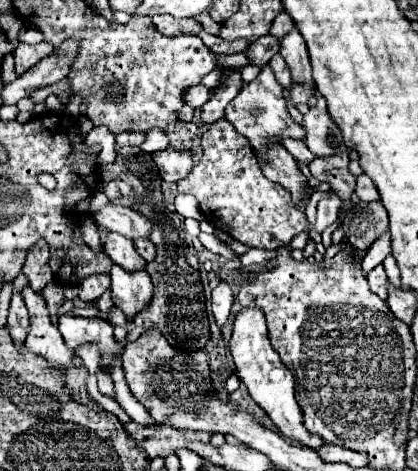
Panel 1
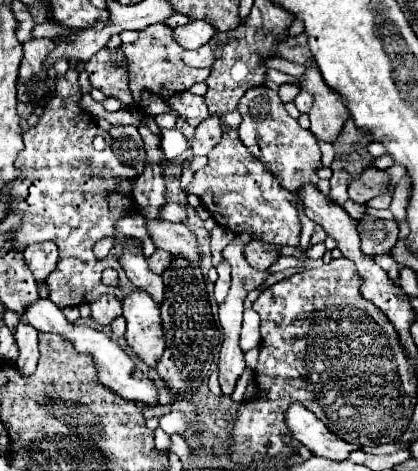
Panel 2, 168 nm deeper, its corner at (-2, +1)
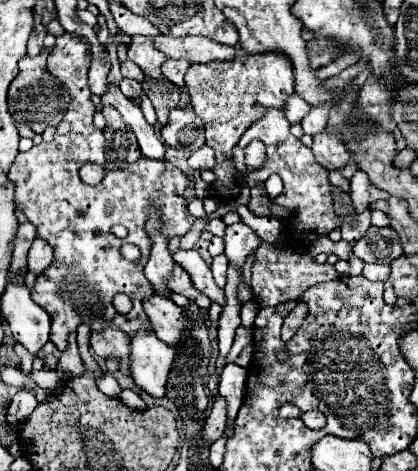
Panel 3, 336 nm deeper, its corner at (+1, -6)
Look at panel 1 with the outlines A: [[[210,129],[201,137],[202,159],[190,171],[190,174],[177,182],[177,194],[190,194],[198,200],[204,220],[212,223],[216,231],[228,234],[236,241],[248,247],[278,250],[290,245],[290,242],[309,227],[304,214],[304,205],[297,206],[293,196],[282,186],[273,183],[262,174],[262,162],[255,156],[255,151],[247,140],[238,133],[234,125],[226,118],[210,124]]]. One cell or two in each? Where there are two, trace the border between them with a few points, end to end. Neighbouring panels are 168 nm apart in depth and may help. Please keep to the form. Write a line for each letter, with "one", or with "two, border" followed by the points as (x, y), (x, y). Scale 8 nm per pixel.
A: one

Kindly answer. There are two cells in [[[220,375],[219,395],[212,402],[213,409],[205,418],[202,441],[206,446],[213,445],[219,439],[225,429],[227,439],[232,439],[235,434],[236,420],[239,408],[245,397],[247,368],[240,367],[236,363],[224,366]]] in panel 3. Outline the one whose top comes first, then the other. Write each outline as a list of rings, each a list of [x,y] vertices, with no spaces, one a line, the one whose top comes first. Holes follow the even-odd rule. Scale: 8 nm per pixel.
[[[229,363],[224,366],[220,375],[219,395],[227,402],[226,430],[227,439],[232,439],[235,434],[236,420],[239,408],[245,397],[247,368],[240,367],[236,363]]]
[[[217,396],[212,402],[213,409],[205,418],[202,441],[206,446],[213,445],[226,429],[227,402],[222,396]]]

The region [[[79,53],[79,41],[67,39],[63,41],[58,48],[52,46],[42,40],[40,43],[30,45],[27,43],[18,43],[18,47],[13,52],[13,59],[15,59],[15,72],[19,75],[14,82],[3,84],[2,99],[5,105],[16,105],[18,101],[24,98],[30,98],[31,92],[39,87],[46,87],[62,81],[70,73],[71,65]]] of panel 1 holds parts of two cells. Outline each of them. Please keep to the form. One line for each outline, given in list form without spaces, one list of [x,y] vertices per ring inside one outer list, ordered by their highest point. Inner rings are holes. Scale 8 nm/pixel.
[[[67,39],[50,56],[38,61],[33,68],[18,76],[14,82],[3,84],[2,99],[5,105],[16,105],[24,98],[30,98],[31,92],[62,81],[70,73],[71,65],[79,53],[79,41]]]
[[[42,40],[40,43],[30,45],[27,43],[18,43],[18,47],[13,52],[13,59],[15,59],[16,75],[21,76],[26,73],[28,69],[33,68],[43,58],[50,56],[55,46]]]

